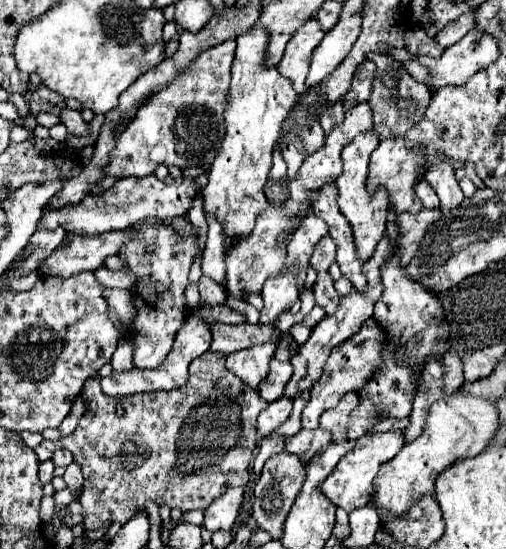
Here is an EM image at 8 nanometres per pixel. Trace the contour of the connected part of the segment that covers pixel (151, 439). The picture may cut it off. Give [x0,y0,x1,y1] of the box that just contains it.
[35,351,269,529]

